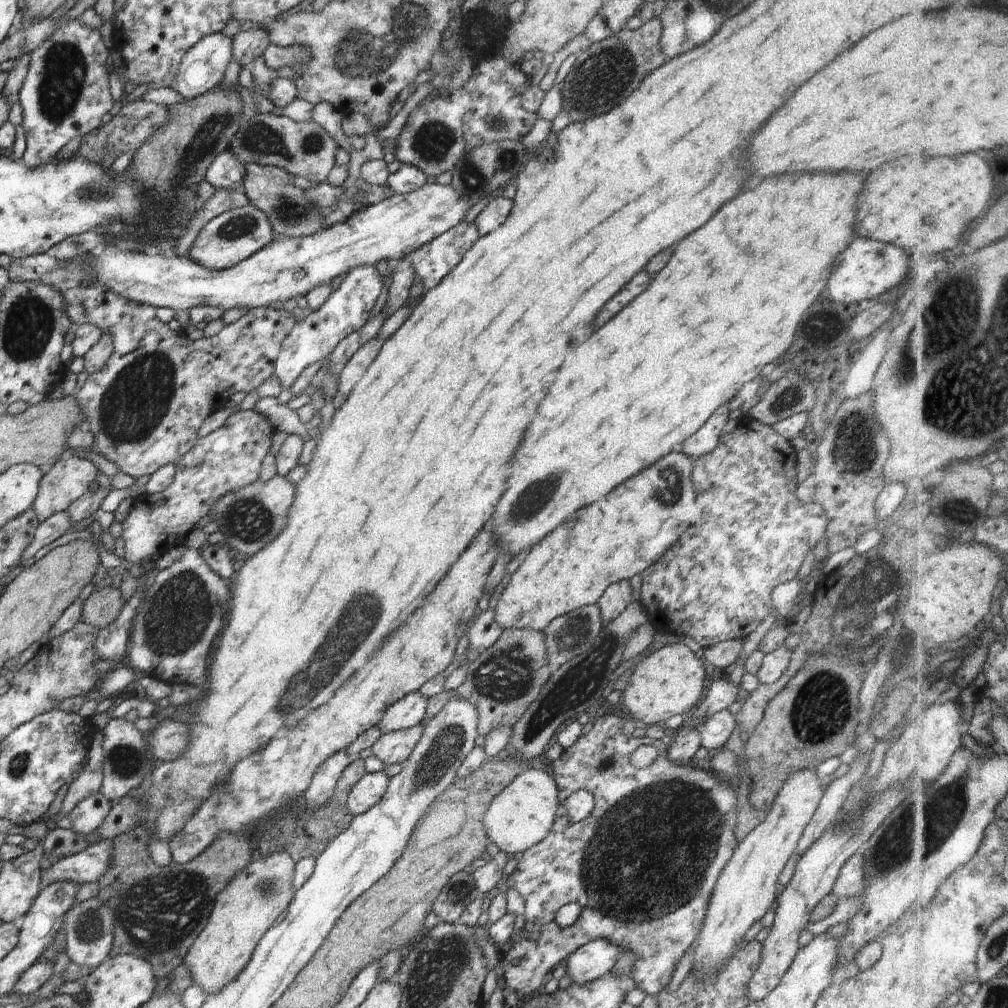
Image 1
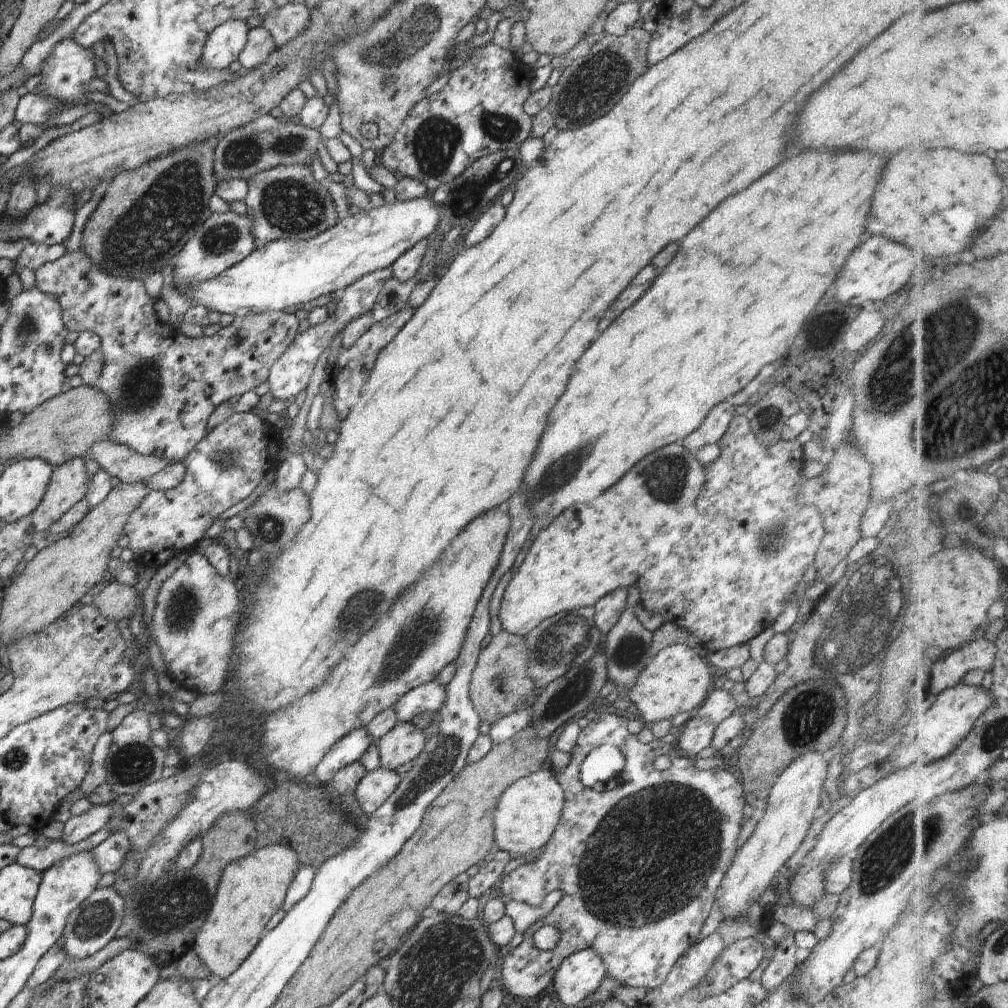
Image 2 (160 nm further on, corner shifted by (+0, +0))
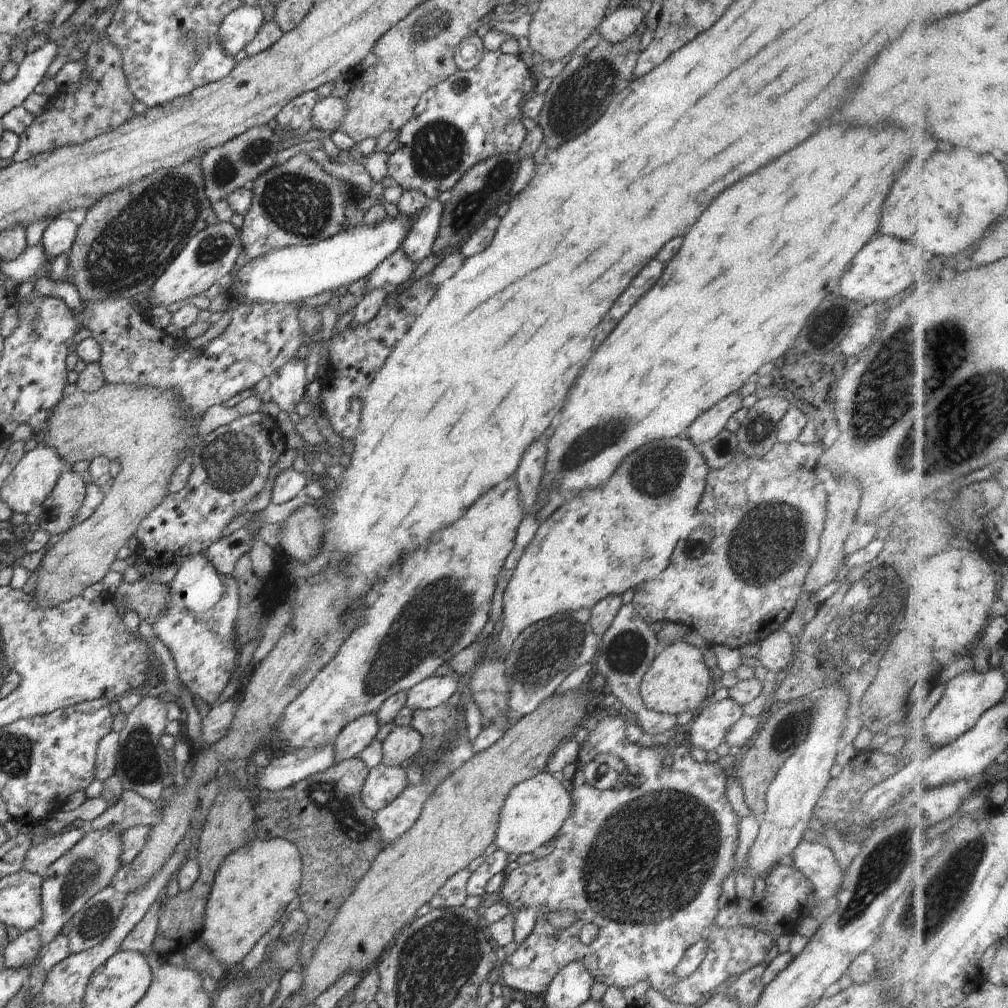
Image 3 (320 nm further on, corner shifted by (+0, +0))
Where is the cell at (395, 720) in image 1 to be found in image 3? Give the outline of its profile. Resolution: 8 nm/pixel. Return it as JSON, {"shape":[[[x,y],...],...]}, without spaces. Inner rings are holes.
{"shape":[[[450,672],[446,676],[432,676],[406,692],[405,707],[412,711],[436,708],[448,703],[457,688],[455,672]]]}

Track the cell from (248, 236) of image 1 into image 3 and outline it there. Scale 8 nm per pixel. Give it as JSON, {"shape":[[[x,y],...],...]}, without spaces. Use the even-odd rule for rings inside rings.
{"shape":[[[219,221],[204,228],[192,236],[192,239],[184,246],[176,259],[172,260],[172,264],[166,268],[160,279],[151,287],[152,300],[156,304],[166,307],[206,292],[217,281],[224,282],[236,265],[241,248],[239,229],[234,228],[230,222]]]}

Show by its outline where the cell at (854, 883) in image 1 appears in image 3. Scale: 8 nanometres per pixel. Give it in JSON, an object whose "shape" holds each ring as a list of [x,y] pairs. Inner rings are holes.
{"shape":[[[803,839],[791,856],[794,858],[792,868],[811,883],[816,900],[837,897],[845,873],[838,862],[839,855],[835,855],[825,843],[812,843]]]}

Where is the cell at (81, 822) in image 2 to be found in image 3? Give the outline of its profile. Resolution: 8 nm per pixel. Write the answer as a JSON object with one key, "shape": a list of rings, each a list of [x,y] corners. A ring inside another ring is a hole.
{"shape":[[[88,826],[82,829],[66,830],[41,844],[32,845],[28,854],[24,856],[22,869],[30,874],[38,872],[38,866],[50,866],[71,850],[87,833]]]}

